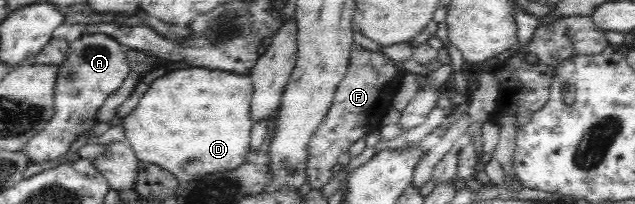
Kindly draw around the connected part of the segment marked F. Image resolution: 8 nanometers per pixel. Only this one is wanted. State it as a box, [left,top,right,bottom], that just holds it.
[307,45,402,188]

